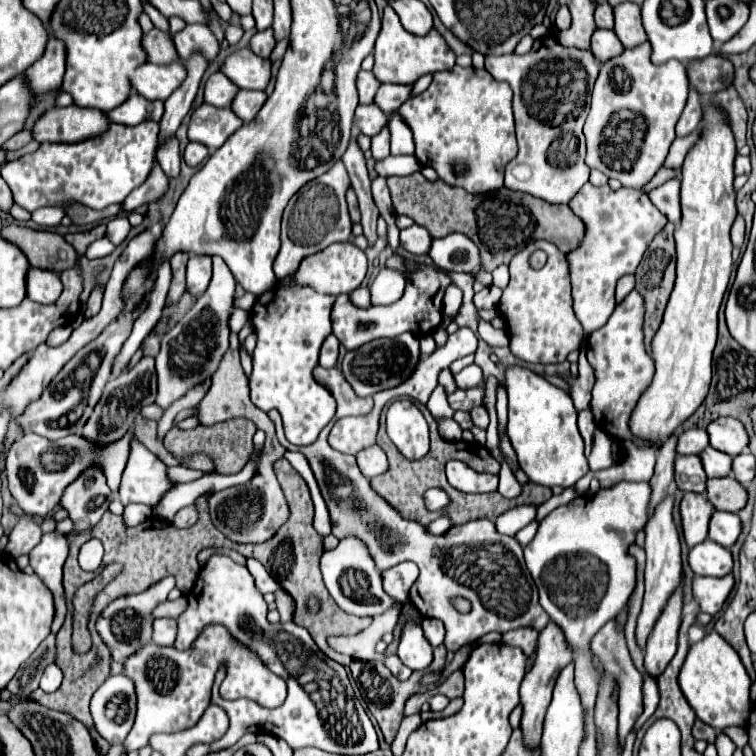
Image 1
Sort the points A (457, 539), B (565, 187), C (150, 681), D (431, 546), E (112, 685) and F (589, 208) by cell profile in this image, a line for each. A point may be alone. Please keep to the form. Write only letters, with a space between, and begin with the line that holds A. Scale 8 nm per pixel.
A D
B
C
E
F

